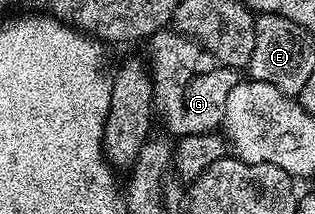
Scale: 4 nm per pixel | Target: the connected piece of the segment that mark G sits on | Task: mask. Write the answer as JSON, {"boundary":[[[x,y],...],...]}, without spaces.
{"boundary":[[[165,27],[148,39],[149,75],[152,77],[153,104],[175,138],[202,134],[217,130],[224,120],[226,98],[230,90],[240,82],[239,72],[230,67],[213,67],[198,73],[192,71],[192,55],[198,45],[178,31]]]}

